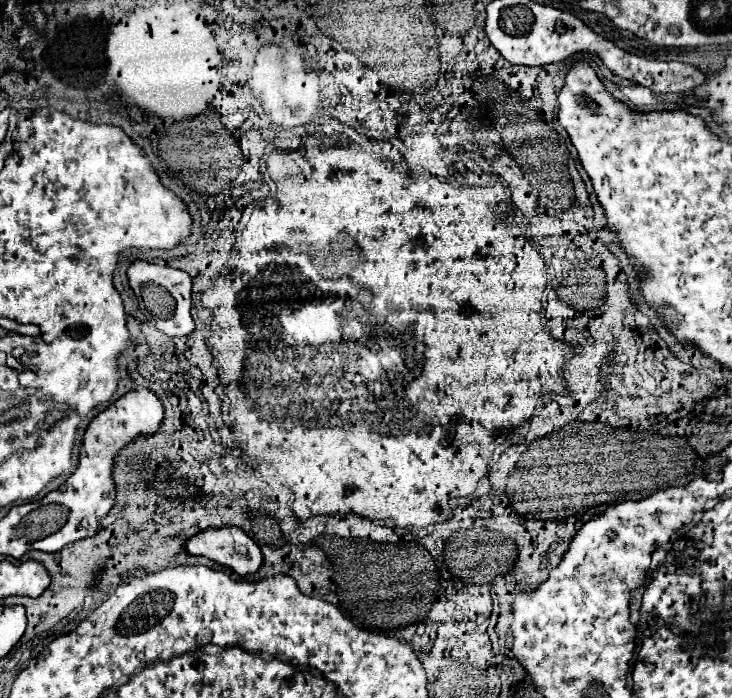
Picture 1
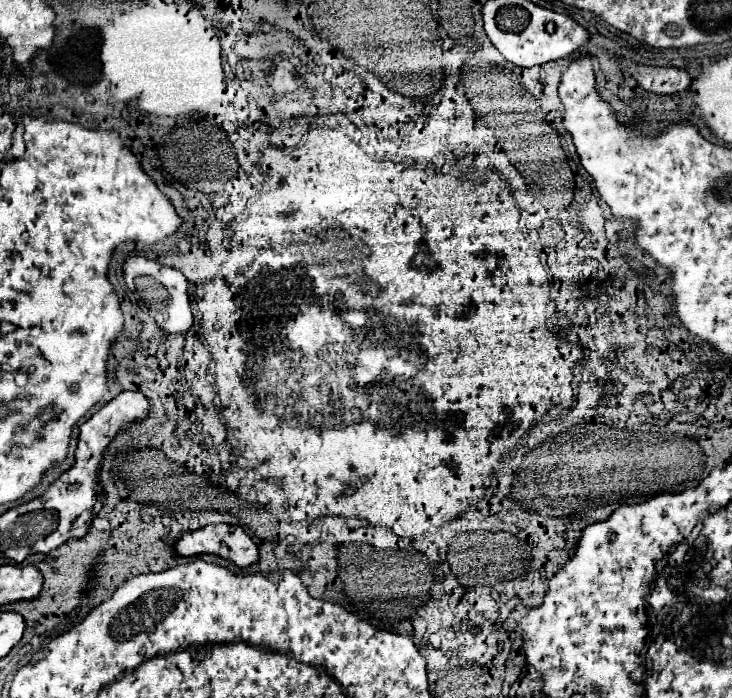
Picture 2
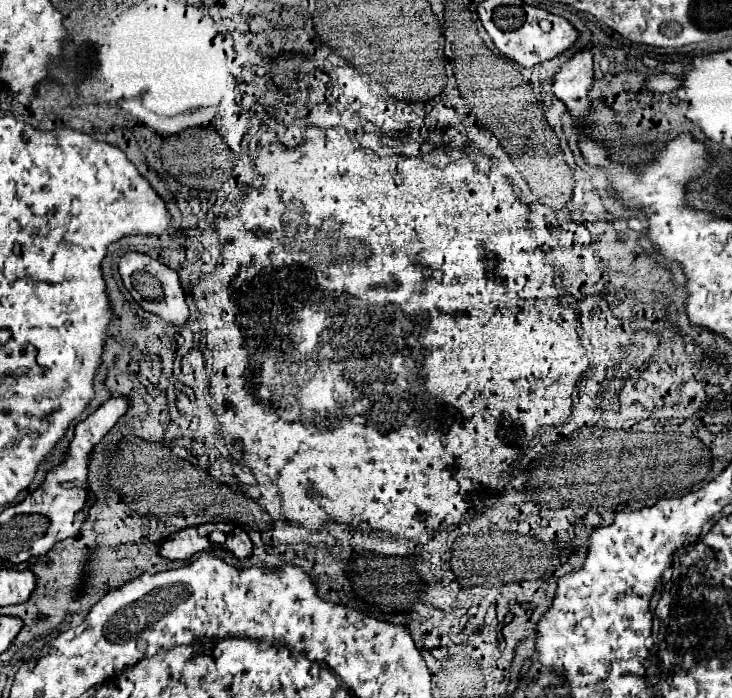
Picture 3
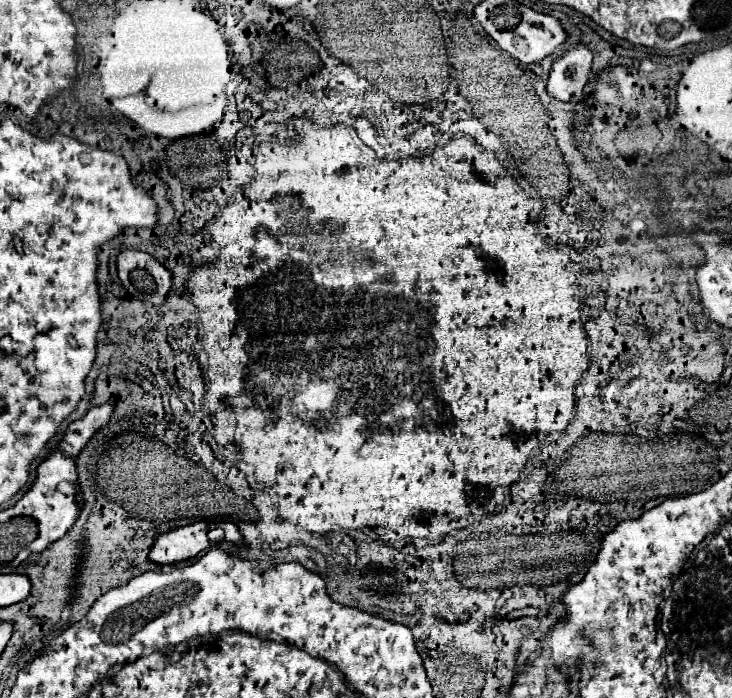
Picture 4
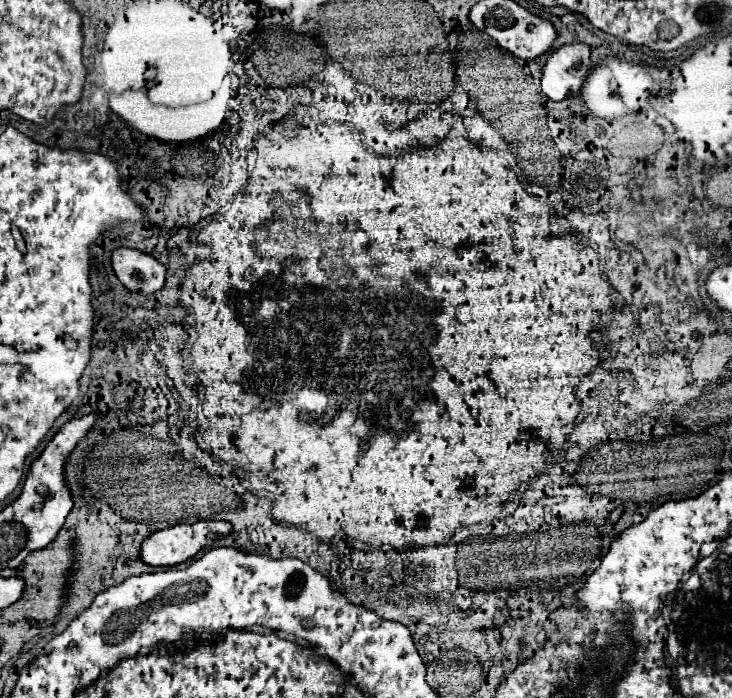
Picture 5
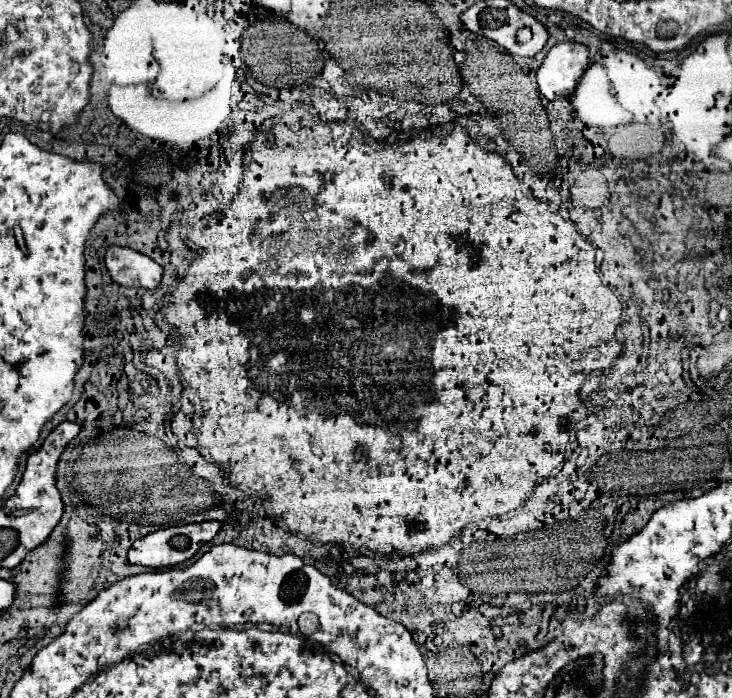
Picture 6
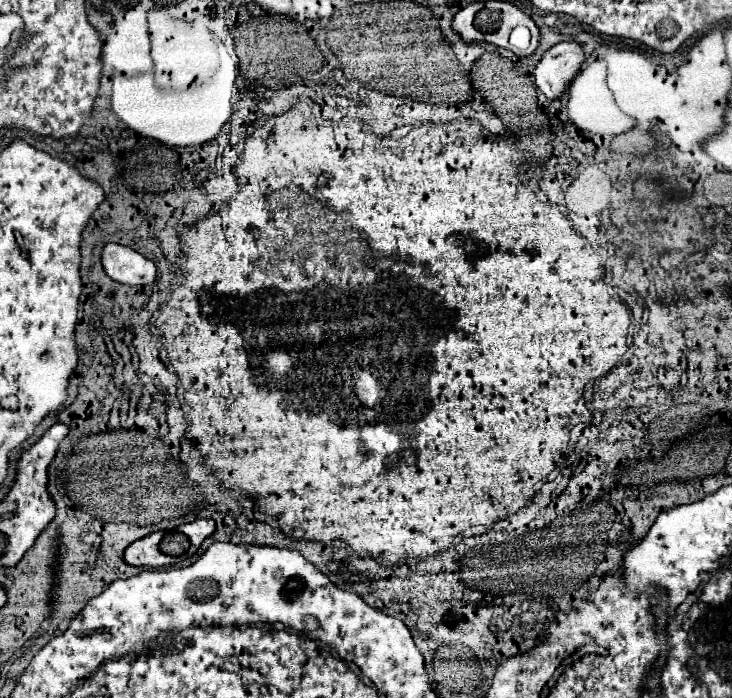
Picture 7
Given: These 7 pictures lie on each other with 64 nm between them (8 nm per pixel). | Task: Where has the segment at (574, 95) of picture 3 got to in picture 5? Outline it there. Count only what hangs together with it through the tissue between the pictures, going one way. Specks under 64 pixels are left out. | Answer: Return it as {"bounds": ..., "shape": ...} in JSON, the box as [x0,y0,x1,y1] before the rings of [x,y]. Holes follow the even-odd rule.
{"bounds":[542,42,590,100],"shape":[[[574,42],[560,46],[550,54],[542,68],[542,92],[560,100],[566,98],[566,94],[578,94],[590,68],[588,44]]]}

